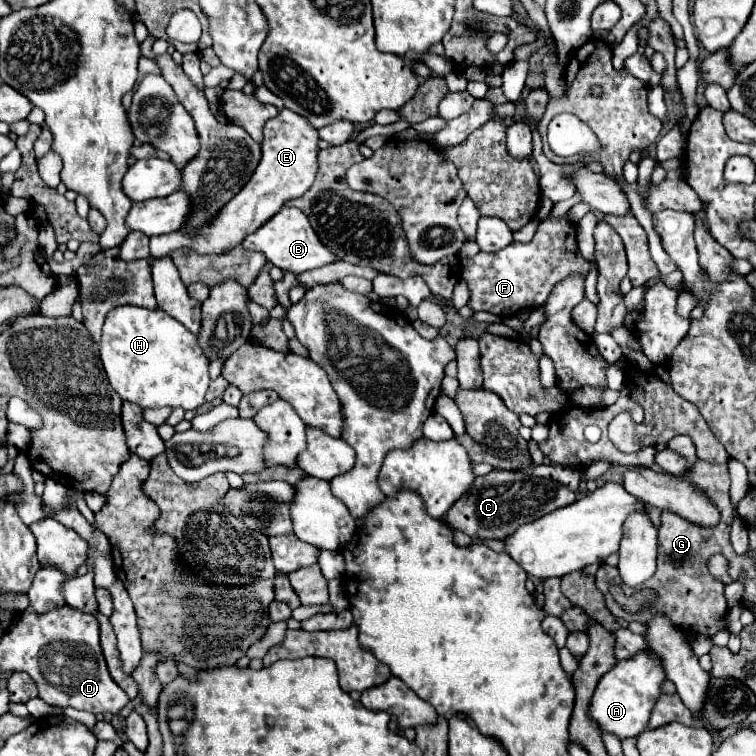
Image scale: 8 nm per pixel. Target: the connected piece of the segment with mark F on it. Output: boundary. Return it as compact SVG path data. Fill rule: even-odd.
M547 216L539 222L535 236L527 244L513 242L499 252L479 252L471 258L461 258L461 278L467 282L471 300L469 308L473 312L485 310L495 316L513 316L521 310L545 306L551 290L567 276L579 274L587 276L591 270L591 260L583 258L577 240L575 224L565 216Z

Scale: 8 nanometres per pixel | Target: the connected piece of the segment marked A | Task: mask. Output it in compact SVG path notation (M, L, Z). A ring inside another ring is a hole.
M653 652L635 656L635 660L617 662L617 666L599 680L589 704L589 718L599 726L601 732L615 734L619 740L639 736L647 728L655 700L661 696L659 688L663 680L665 676L661 660Z

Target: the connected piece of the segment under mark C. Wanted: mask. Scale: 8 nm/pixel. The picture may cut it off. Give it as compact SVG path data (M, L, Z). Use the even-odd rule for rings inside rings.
M493 470L487 476L475 478L475 484L467 492L467 496L463 496L463 500L457 500L453 508L447 512L445 522L453 530L465 532L471 538L503 540L503 536L509 536L511 532L515 532L515 528L531 520L537 520L539 516L545 516L557 508L573 504L575 500L577 500L577 492L569 490L567 486L555 480L521 474L521 472Z

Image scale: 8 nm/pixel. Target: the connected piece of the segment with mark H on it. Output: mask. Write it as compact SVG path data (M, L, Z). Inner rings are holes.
M113 308L103 324L99 354L107 378L121 400L141 408L171 406L183 410L195 410L205 402L209 360L199 348L197 336L159 308Z

